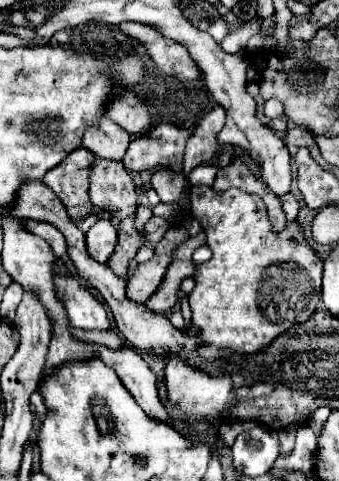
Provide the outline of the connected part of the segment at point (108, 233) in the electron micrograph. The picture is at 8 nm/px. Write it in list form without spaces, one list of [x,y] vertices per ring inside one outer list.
[[[100,218],[88,232],[86,232],[86,246],[94,260],[106,264],[114,254],[118,244],[118,230],[108,218]]]

